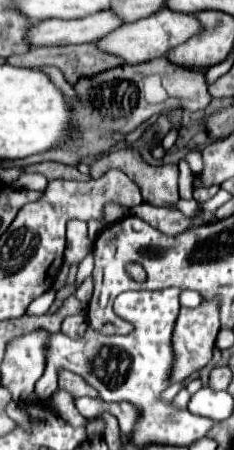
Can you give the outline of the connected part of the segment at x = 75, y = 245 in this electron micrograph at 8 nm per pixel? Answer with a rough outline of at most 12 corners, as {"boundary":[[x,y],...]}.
{"boundary":[[84,221],[68,223],[64,261],[78,265],[90,251]]}

